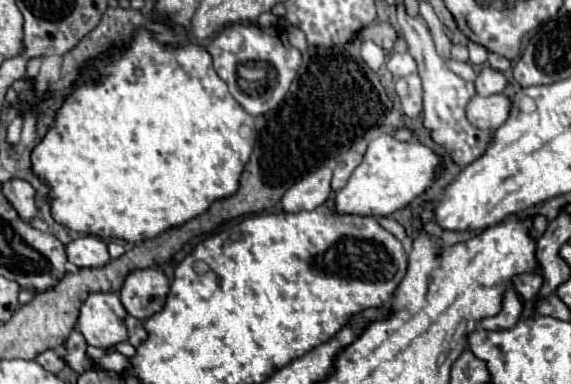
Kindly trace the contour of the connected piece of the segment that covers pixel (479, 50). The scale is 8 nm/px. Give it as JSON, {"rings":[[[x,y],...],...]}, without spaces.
{"rings":[[[468,42],[469,60],[474,65],[483,64],[488,57],[488,50],[475,42]]]}

